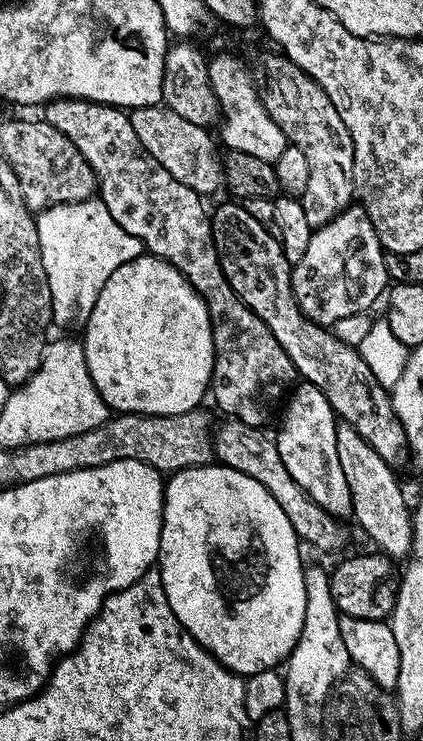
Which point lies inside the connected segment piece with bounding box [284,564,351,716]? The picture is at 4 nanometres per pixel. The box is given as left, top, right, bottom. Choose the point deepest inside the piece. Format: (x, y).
(319, 654)

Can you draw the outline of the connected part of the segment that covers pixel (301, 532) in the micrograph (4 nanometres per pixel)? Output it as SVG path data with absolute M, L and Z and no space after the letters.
M229 419L228 424L224 424L215 429L214 432L214 456L219 463L225 464L227 468L238 470L254 482L262 482L266 490L282 506L282 514L290 518L290 526L294 526L297 537L306 543L312 543L316 547L317 553L336 552L344 544L344 528L341 521L335 516L331 516L314 500L304 492L302 486L290 476L290 471L286 470L282 458L279 457L278 446L271 435L267 436L267 431L251 428L249 424L244 424L240 420Z

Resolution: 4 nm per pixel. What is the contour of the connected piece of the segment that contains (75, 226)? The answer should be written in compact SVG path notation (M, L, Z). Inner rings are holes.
M98 198L49 205L37 215L36 229L40 257L50 286L55 327L74 325L78 328L86 324L110 274L144 252L141 240L126 234L126 230L110 217L105 204Z

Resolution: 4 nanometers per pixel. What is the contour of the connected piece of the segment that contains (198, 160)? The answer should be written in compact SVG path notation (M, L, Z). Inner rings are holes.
M167 106L155 108L133 108L130 115L134 134L138 134L138 142L146 146L146 150L155 160L162 162L182 186L190 186L200 197L208 198L211 192L216 192L224 184L224 166L221 153L216 153L217 141L207 127L194 122L186 122L182 114L174 114Z

